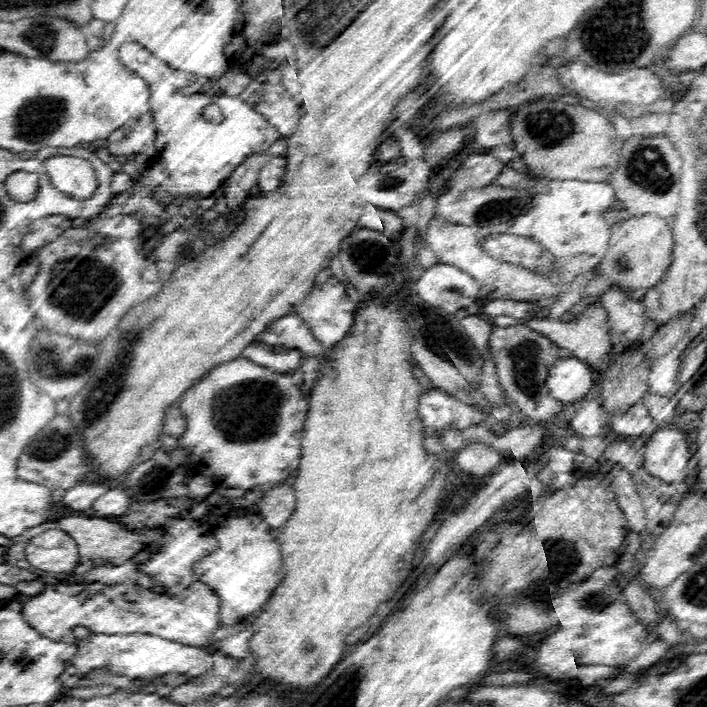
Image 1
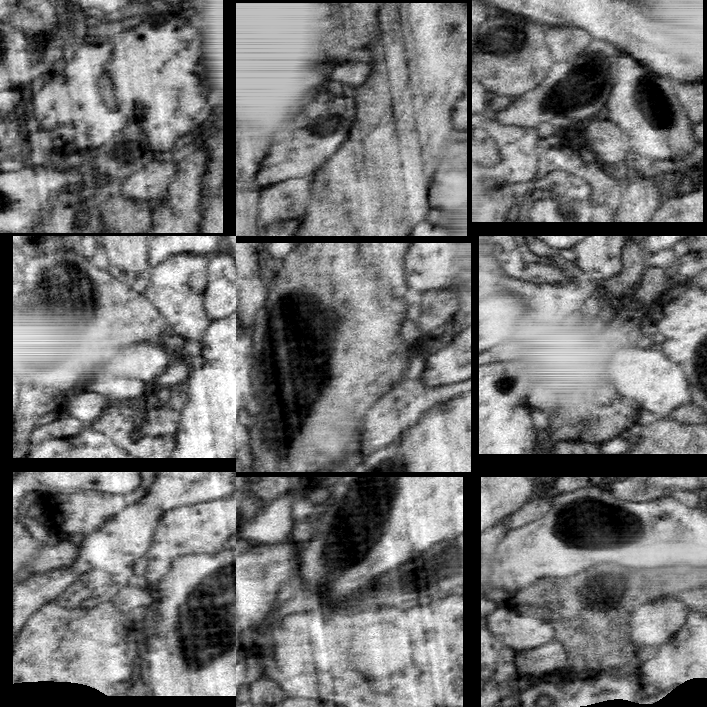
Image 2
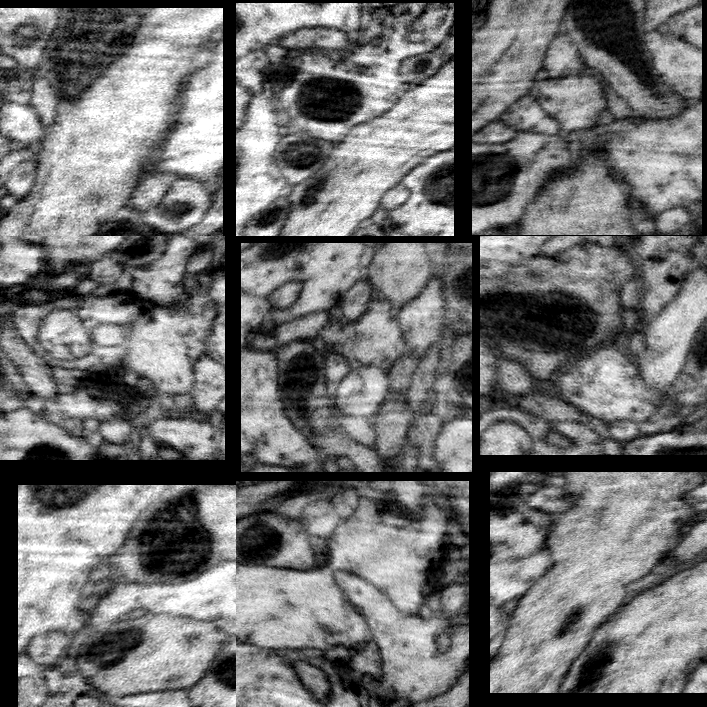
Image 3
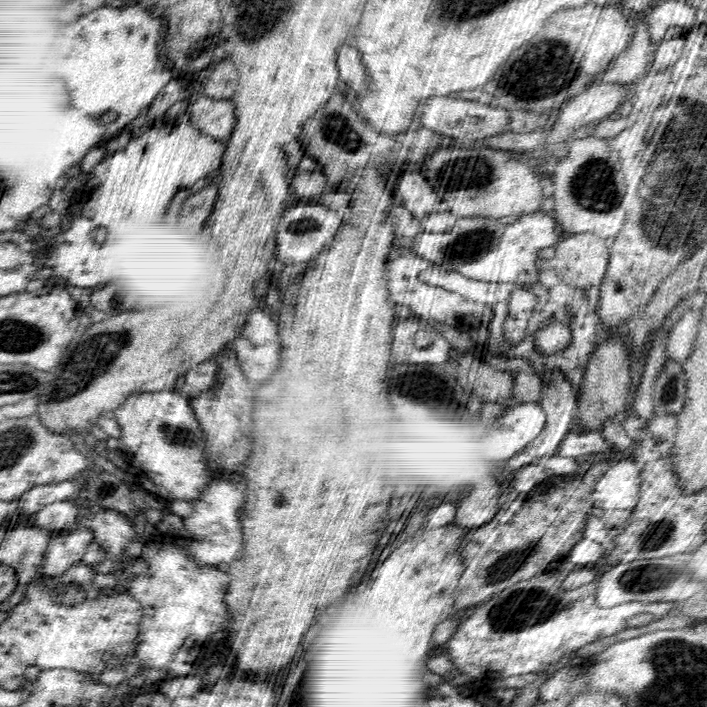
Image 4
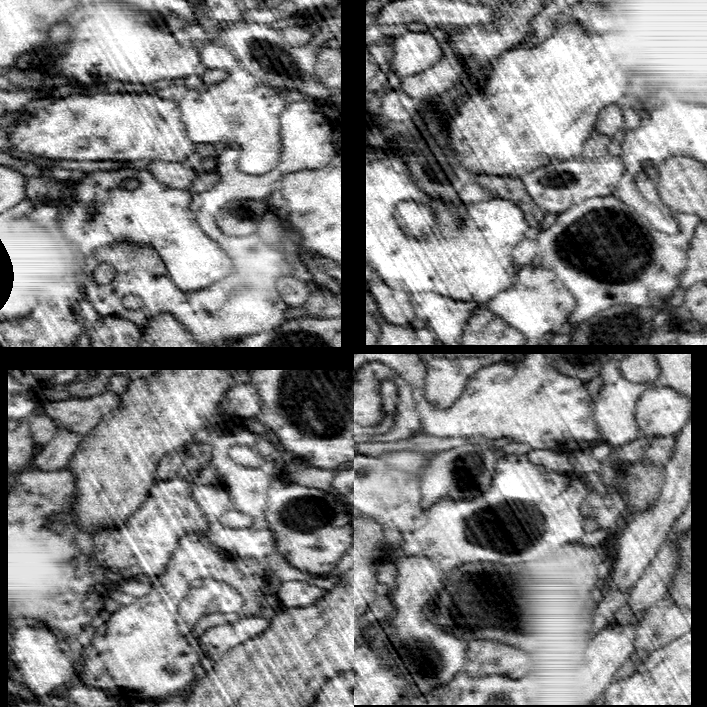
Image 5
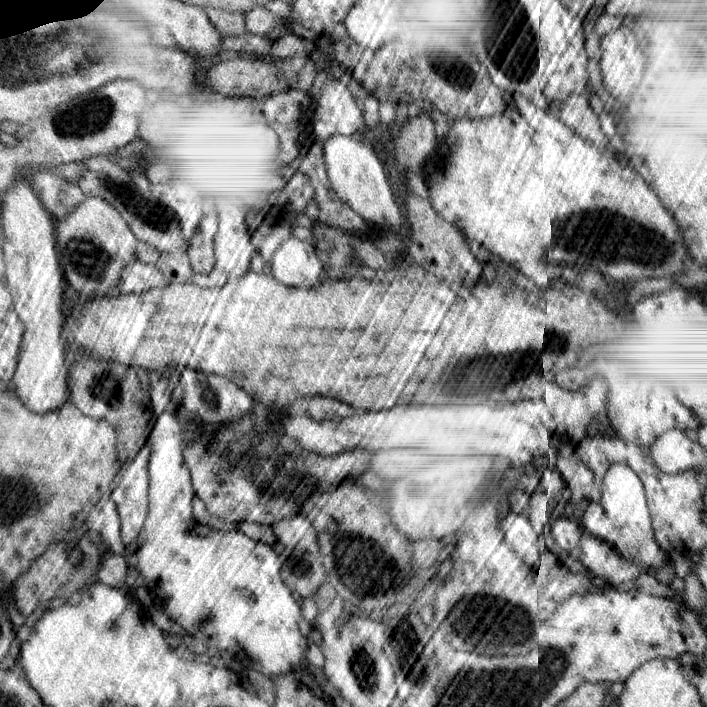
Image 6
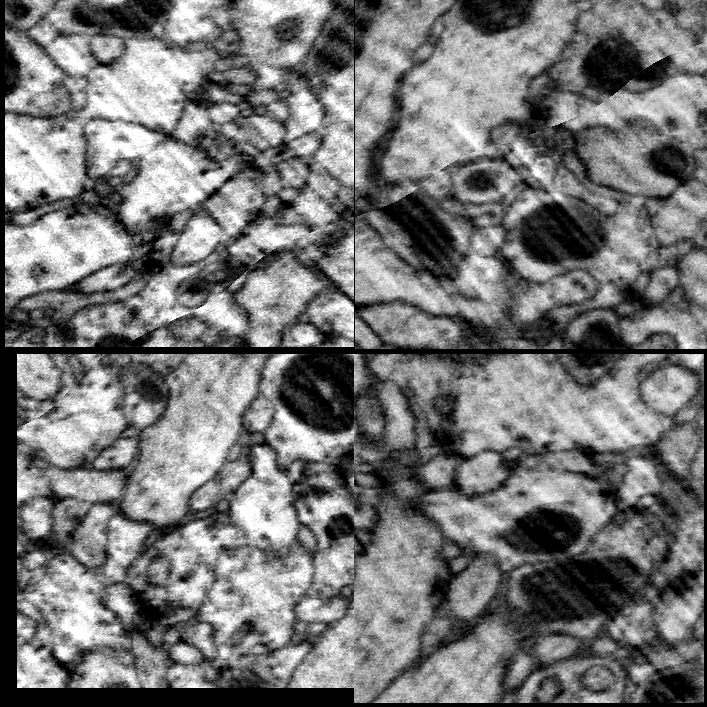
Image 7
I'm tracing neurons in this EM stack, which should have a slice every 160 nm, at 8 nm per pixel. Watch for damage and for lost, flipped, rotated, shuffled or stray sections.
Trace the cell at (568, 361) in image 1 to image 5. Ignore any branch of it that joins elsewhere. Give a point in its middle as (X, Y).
(660, 412)

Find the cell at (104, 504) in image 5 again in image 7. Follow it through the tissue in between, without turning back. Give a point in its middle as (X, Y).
(186, 449)

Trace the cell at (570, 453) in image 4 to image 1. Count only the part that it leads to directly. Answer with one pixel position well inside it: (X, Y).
(638, 421)

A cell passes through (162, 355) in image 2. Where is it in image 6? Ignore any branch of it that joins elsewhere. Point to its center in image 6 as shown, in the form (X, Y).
(518, 530)

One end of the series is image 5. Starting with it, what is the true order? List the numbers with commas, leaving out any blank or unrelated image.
5, 7, 3, 1, 4, 6, 2

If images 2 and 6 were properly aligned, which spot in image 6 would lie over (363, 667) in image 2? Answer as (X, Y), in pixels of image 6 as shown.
(704, 178)

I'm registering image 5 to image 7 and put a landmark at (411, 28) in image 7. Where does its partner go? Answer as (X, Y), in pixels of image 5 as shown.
(533, 3)

